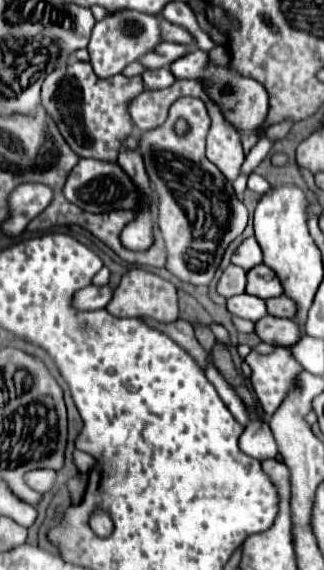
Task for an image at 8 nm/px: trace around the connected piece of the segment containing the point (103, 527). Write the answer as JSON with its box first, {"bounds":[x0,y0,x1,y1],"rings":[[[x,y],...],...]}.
{"bounds":[89,510,113,536],"rings":[[[95,510],[95,514],[91,514],[89,526],[97,536],[109,536],[113,532],[113,522],[105,510]]]}

